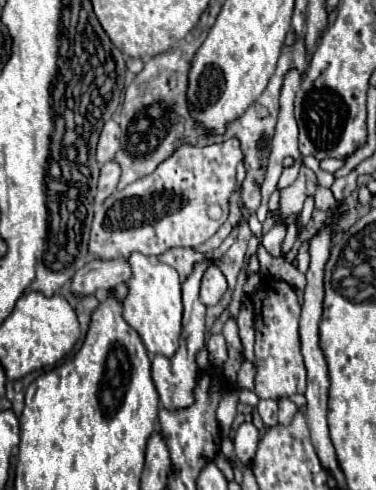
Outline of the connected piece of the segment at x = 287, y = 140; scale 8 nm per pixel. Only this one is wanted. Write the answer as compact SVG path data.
M291 70L285 76L285 84L281 88L281 100L279 100L281 110L279 110L279 120L275 126L275 136L271 140L271 156L269 156L267 176L265 176L265 182L261 188L263 190L263 202L257 210L259 222L267 220L267 214L269 214L267 202L269 202L269 196L275 192L279 176L283 172L283 158L285 156L293 156L294 159L300 157L299 150L297 150L297 122L293 118L295 86L299 86L299 84L301 84L301 76L295 70Z

